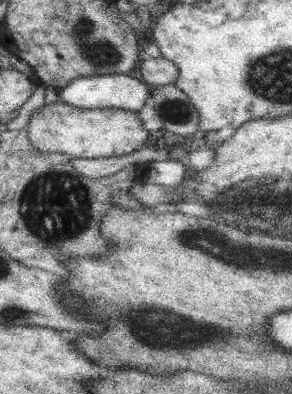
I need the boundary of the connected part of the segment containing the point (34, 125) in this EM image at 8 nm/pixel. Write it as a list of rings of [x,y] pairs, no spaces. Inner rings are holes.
[[[60,100],[38,108],[30,116],[25,129],[38,152],[58,152],[76,158],[122,156],[140,149],[148,138],[147,130],[144,130],[136,112],[120,108],[80,108]]]

